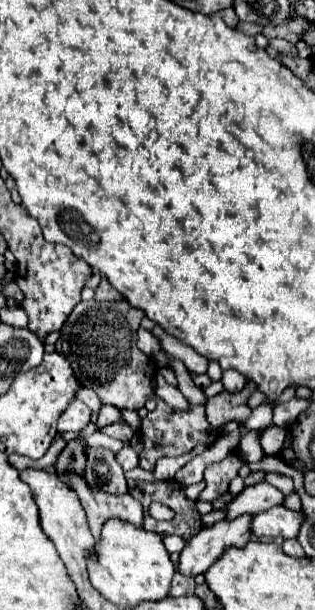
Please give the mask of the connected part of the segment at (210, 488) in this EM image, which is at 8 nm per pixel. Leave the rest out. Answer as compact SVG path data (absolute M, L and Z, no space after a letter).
M229 453L225 461L213 463L205 467L205 489L199 495L199 501L215 501L225 495L229 489L229 481L241 469L243 459L237 453Z

